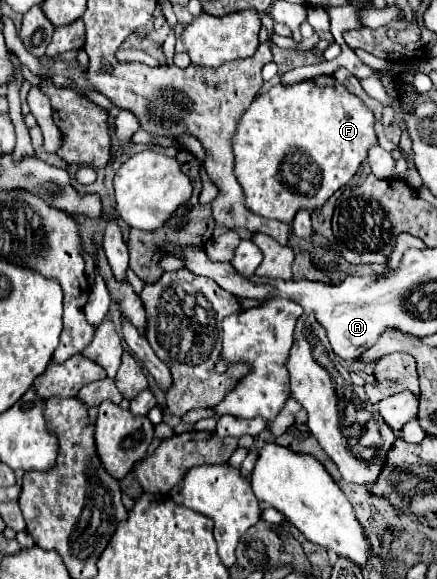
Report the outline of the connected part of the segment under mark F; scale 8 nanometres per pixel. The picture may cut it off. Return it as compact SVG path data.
M318 76L292 86L276 84L252 102L234 134L236 176L246 192L246 206L264 218L282 222L292 222L298 210L314 212L322 208L338 188L352 180L368 150L376 144L372 110L332 76Z

